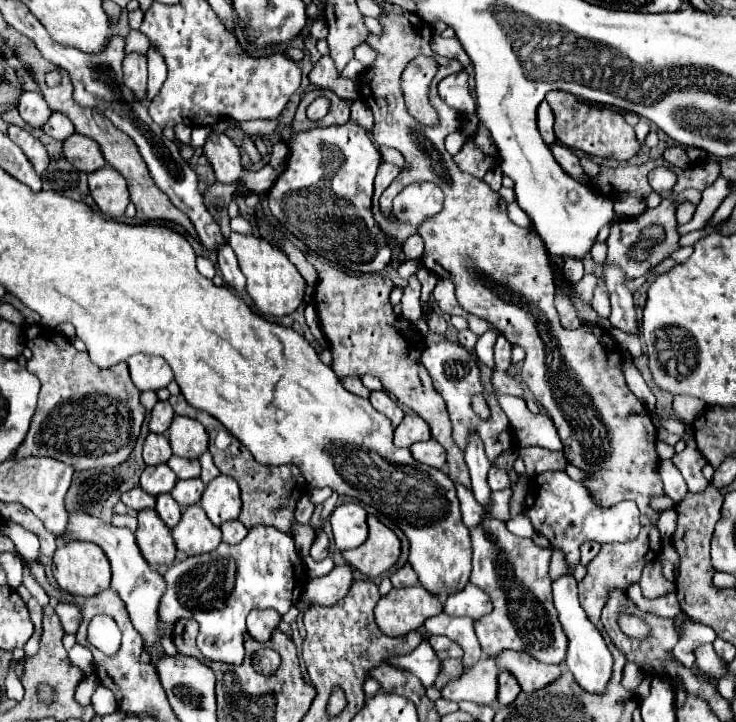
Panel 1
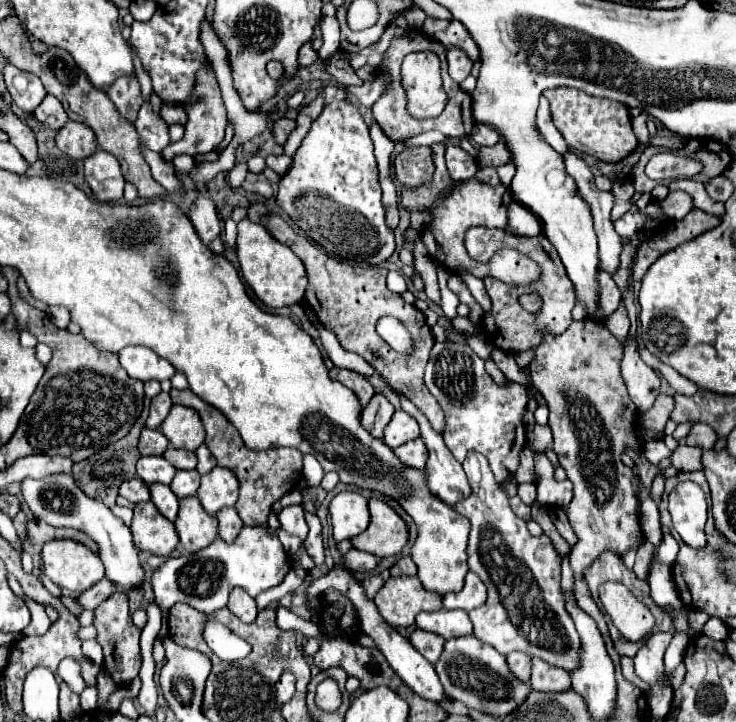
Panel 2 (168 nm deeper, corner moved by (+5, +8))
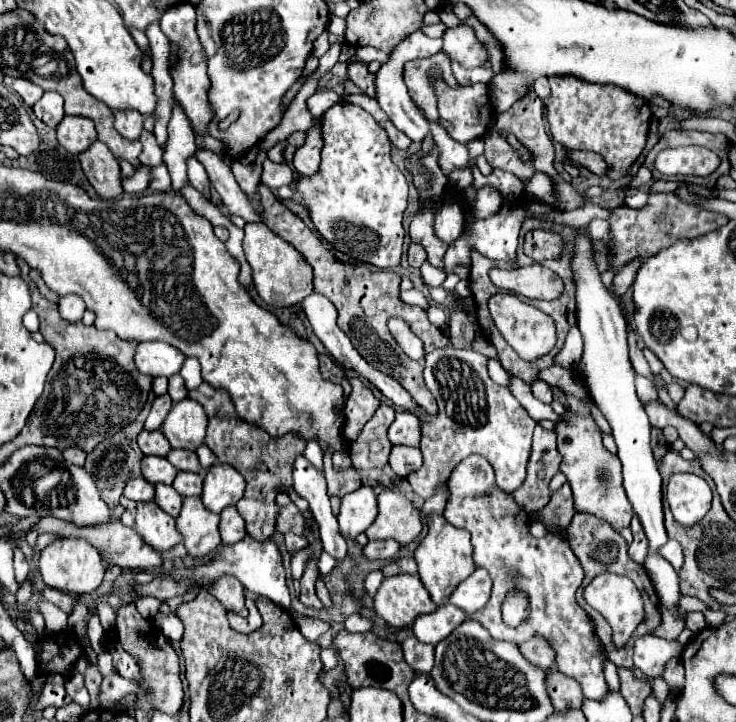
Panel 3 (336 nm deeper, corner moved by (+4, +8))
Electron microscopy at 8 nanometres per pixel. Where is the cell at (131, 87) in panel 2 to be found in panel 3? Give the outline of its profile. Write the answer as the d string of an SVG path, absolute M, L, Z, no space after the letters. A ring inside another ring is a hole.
M121 110L121 112L113 112L115 116L115 128L117 132L127 138L127 140L135 140L141 136L143 130L143 116L139 116L137 110Z

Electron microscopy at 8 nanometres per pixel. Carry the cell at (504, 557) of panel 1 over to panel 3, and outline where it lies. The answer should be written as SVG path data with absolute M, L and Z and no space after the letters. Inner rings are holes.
M473 454L465 458L451 472L447 486L449 500L443 516L453 526L471 532L473 562L475 566L485 568L493 580L489 602L485 608L471 614L471 620L477 620L495 640L515 642L517 646L535 634L539 634L539 638L547 638L555 650L555 668L575 678L581 684L585 698L603 698L607 694L603 654L591 632L587 612L575 600L575 592L583 580L583 568L569 544L553 534L547 534L541 540L529 534L529 514L515 504L511 494L495 486L495 474L483 456ZM511 590L525 590L529 600L529 618L519 626L507 626L501 618L503 598L507 598Z

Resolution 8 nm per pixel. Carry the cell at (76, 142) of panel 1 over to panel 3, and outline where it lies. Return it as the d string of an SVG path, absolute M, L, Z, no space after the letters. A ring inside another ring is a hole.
M65 116L57 126L57 138L65 150L79 156L97 140L97 130L93 122L83 116Z

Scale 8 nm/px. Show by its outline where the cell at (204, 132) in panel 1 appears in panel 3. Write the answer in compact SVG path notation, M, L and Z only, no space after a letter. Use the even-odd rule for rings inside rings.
M143 130L141 144L143 144L143 152L139 156L141 164L143 166L159 166L163 162L163 148L159 146L155 134L149 130Z

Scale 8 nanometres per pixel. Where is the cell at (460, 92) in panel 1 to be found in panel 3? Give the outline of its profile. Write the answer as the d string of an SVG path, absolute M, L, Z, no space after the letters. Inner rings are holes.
M469 26L447 28L443 34L443 52L463 68L477 68L487 62L487 52Z

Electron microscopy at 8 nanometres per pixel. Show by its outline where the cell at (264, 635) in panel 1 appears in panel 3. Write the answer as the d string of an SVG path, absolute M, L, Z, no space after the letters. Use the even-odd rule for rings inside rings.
M223 576L219 582L215 582L211 594L229 610L237 614L247 614L245 606L245 588L243 584L233 576Z

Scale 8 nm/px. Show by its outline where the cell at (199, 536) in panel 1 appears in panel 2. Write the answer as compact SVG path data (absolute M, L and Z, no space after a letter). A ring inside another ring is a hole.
M186 496L180 500L180 512L174 526L186 552L198 552L210 546L218 536L218 520L206 514L196 496Z

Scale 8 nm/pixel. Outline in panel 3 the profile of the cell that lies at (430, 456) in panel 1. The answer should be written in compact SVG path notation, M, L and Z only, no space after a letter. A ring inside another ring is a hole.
M393 446L391 454L389 454L389 466L393 468L393 472L401 478L405 478L407 474L419 470L419 466L423 464L423 454L419 448L409 448L409 446Z

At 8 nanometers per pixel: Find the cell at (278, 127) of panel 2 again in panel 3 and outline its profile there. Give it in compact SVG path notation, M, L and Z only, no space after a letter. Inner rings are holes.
M295 132L295 134L291 134L289 138L287 138L287 144L285 144L285 152L283 152L283 156L285 156L285 162L289 164L291 162L291 158L293 158L293 152L301 146L305 142L305 132Z

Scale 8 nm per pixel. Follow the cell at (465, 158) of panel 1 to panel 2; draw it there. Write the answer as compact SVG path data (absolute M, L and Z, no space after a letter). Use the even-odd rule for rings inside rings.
M460 146L446 148L446 166L452 180L468 180L476 174L476 160Z

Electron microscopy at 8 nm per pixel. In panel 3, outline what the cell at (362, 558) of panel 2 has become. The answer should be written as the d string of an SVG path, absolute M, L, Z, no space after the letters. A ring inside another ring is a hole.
M371 540L363 548L363 556L373 562L373 560L391 560L399 550L399 544L395 540Z

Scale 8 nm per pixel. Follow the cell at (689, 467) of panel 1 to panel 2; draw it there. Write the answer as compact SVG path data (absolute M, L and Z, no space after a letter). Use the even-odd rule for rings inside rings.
M694 424L690 434L684 440L680 440L680 444L684 442L684 444L702 448L702 446L714 446L716 440L718 440L718 434L714 430L710 430L708 424Z

